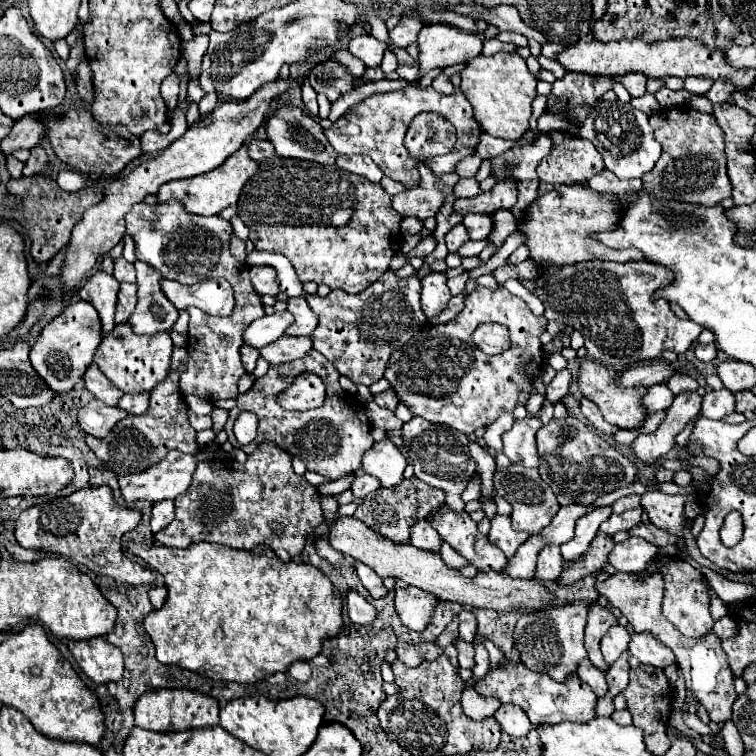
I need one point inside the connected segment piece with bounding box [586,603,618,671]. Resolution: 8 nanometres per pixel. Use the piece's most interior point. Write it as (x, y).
(600, 620)

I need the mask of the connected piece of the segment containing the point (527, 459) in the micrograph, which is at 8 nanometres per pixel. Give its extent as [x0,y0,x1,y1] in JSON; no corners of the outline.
[502,417,542,467]

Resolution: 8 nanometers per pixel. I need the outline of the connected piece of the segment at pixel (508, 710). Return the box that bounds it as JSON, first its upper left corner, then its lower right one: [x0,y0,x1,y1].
[494,705,532,739]

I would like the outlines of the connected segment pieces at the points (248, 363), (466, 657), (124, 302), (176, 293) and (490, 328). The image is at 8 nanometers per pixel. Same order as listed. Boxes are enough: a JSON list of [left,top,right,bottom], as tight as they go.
[[240,345,260,373],[454,637,474,669],[116,283,136,323],[160,279,234,317],[472,323,510,355]]

